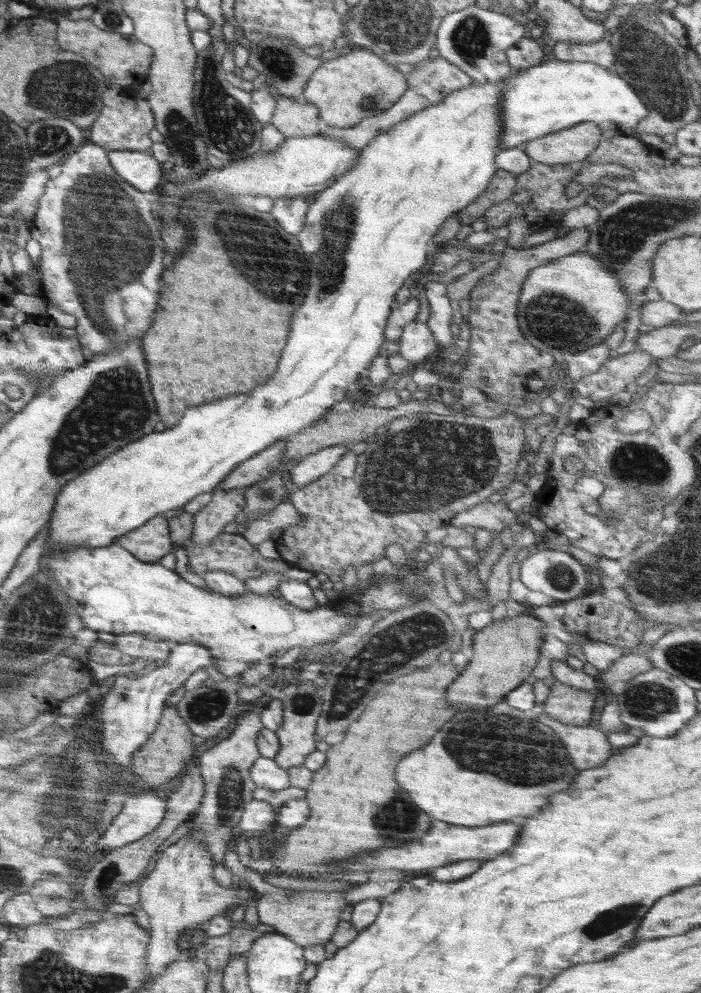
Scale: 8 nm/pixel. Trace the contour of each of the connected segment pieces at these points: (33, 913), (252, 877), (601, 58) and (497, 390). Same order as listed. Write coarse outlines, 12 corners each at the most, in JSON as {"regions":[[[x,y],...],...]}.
{"regions":[[[29,893],[10,898],[2,924],[28,926],[45,921]],[[223,864],[260,895],[259,921],[303,948],[326,945],[352,907],[347,890],[284,890],[242,866]],[[607,35],[592,44],[557,41],[553,59],[592,62],[612,69],[614,50]],[[587,227],[508,246],[470,291],[466,364],[454,374],[488,401],[526,404],[552,369],[519,327],[528,273],[584,250]]]}

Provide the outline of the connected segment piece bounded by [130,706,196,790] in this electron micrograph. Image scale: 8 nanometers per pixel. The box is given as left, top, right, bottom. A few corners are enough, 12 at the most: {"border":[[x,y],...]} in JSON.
{"border":[[166,706],[130,772],[153,790],[185,771],[193,732]]}

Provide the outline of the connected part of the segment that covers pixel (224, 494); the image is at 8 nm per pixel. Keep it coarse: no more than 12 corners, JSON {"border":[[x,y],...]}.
{"border":[[216,487],[187,546],[212,542],[244,510],[244,489]]}

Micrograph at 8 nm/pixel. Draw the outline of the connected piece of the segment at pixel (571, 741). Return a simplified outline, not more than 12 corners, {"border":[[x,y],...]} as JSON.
{"border":[[535,715],[561,739],[569,762],[584,770],[613,751],[596,726],[564,724]]}

